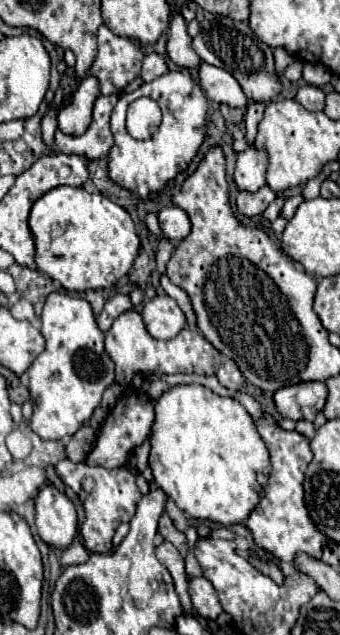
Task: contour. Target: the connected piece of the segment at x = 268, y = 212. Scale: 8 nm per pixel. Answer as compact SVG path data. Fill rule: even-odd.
M276 198L263 212L264 218L270 222L276 220L276 218L280 215L280 211L282 210L284 202L285 202L284 198Z

